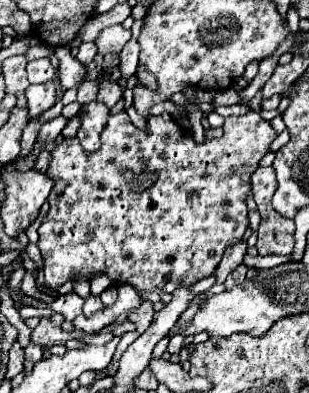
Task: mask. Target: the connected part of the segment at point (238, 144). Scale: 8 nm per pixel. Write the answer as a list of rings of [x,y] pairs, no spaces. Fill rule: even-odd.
[[[122,111],[122,113],[112,115],[108,119],[108,123],[106,123],[106,127],[102,131],[102,147],[98,151],[86,153],[76,137],[74,139],[64,139],[60,145],[56,145],[56,149],[52,151],[50,167],[46,171],[50,175],[50,179],[54,181],[54,187],[50,191],[50,197],[48,197],[50,211],[48,211],[48,215],[44,217],[44,221],[42,221],[40,229],[38,229],[38,233],[40,233],[38,247],[40,247],[42,257],[44,257],[46,285],[50,289],[58,289],[66,281],[78,281],[78,279],[90,281],[96,275],[108,275],[112,283],[116,283],[116,285],[124,285],[124,283],[132,285],[136,289],[136,293],[142,295],[142,293],[154,293],[154,291],[156,293],[162,293],[162,291],[172,293],[178,287],[190,287],[196,281],[200,281],[204,277],[210,277],[214,273],[214,267],[218,267],[224,251],[230,247],[230,243],[234,245],[234,243],[242,241],[242,235],[250,227],[248,209],[246,209],[246,197],[248,197],[248,193],[252,189],[250,175],[258,167],[258,161],[270,151],[270,145],[278,135],[272,129],[272,125],[266,119],[262,119],[262,115],[258,111],[250,111],[250,113],[242,115],[242,117],[226,117],[223,132],[224,134],[220,139],[210,139],[210,141],[204,141],[200,145],[168,113],[162,113],[158,117],[150,117],[148,119],[148,131],[140,131],[140,129],[136,129],[132,125],[130,117]]]

